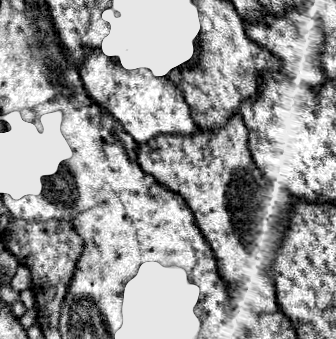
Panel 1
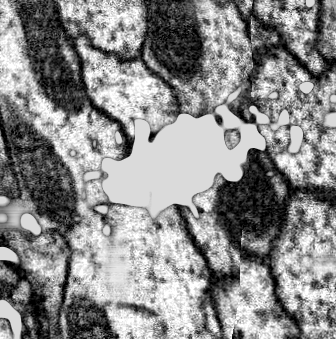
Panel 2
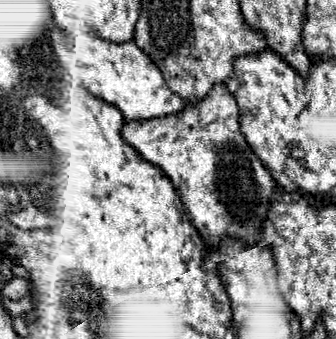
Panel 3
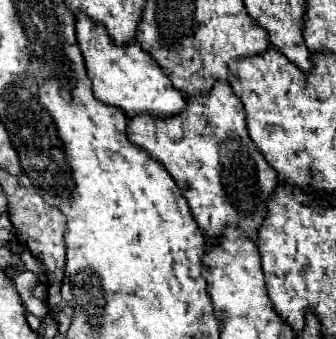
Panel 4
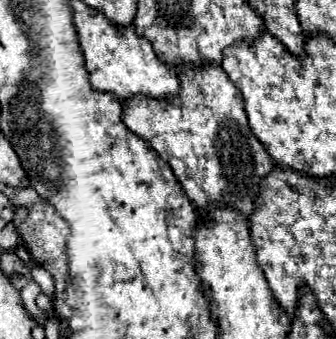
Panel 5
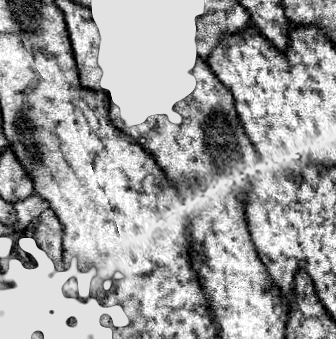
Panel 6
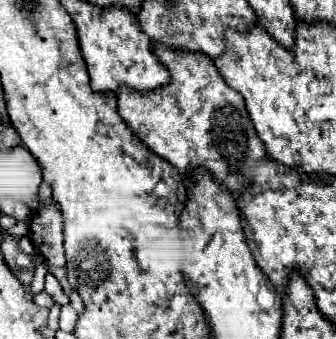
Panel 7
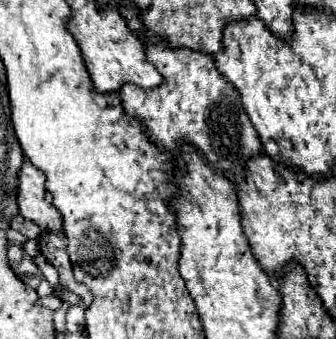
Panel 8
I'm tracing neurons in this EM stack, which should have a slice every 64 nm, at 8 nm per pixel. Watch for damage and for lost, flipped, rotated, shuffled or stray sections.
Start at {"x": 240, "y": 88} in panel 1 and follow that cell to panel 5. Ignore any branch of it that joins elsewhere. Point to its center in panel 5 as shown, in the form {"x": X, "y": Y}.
{"x": 191, "y": 7}

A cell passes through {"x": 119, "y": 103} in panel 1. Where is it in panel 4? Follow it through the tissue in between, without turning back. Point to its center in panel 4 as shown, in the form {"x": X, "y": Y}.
{"x": 126, "y": 76}

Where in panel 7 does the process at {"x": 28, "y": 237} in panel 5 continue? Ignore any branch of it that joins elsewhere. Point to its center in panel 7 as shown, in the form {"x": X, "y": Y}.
{"x": 46, "y": 231}

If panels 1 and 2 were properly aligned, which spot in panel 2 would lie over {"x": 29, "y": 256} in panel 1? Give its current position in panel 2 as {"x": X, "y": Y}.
{"x": 25, "y": 269}

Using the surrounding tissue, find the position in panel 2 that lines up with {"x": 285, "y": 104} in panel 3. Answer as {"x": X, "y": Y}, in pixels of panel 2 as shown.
{"x": 295, "y": 96}

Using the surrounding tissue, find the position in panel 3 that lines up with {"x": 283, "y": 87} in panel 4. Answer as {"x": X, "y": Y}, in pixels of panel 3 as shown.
{"x": 277, "y": 83}

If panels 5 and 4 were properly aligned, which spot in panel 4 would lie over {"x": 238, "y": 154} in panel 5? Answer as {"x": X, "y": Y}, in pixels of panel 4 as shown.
{"x": 239, "y": 162}

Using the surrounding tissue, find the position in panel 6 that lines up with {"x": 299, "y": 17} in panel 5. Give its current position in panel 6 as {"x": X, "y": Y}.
{"x": 289, "y": 19}

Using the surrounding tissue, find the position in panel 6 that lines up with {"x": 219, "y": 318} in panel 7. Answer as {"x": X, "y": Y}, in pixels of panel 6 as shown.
{"x": 220, "y": 307}

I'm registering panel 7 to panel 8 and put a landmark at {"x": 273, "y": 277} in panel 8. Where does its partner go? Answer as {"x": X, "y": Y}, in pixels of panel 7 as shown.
{"x": 272, "y": 274}

